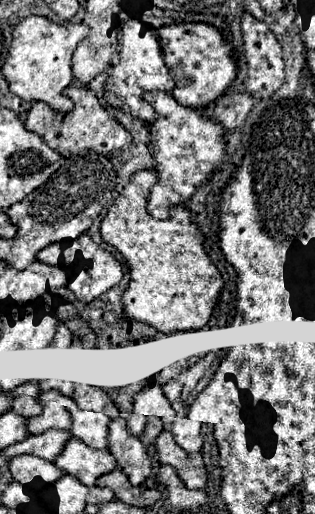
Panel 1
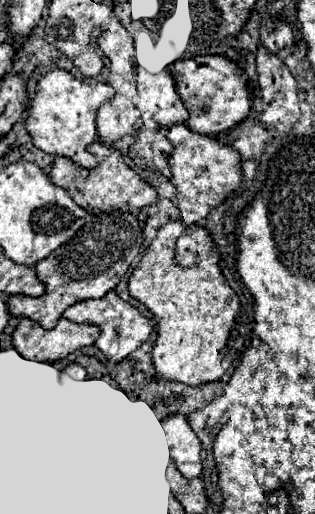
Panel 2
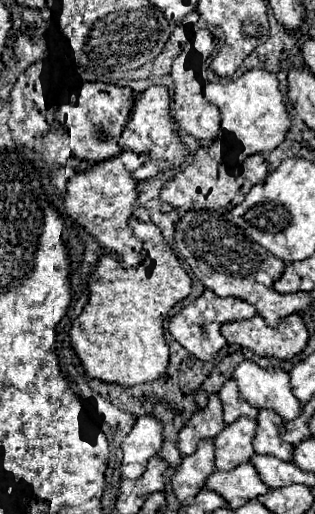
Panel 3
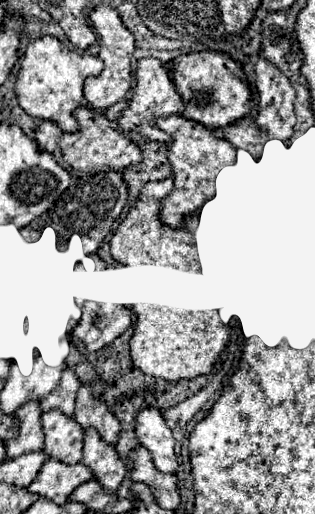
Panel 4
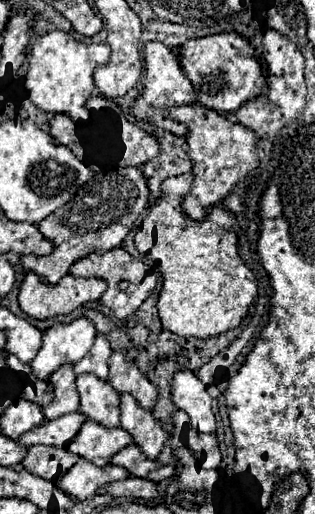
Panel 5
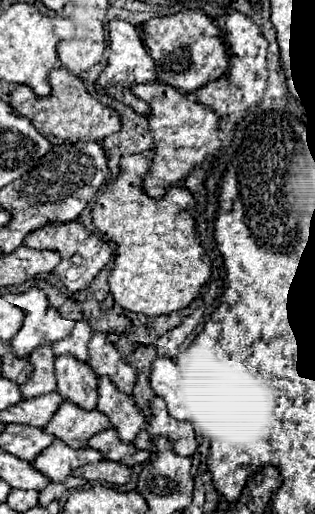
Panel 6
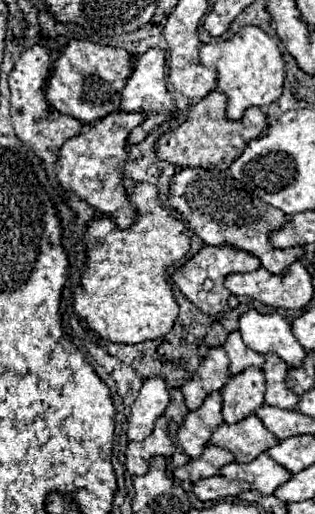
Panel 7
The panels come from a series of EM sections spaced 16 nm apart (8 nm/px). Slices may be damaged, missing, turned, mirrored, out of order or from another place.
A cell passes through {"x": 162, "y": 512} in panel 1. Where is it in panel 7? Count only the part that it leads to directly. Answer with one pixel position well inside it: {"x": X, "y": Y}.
{"x": 159, "y": 504}

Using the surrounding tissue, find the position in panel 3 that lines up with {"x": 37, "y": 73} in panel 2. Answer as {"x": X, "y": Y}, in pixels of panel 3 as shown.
{"x": 279, "y": 71}

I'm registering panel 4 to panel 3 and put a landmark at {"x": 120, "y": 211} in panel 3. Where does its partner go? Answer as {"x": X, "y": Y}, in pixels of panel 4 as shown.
{"x": 180, "y": 171}

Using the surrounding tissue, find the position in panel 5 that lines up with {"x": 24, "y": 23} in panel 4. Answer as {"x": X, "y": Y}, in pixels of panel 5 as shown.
{"x": 29, "y": 21}

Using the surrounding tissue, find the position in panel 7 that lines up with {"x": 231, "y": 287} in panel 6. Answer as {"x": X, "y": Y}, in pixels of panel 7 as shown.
{"x": 55, "y": 320}

